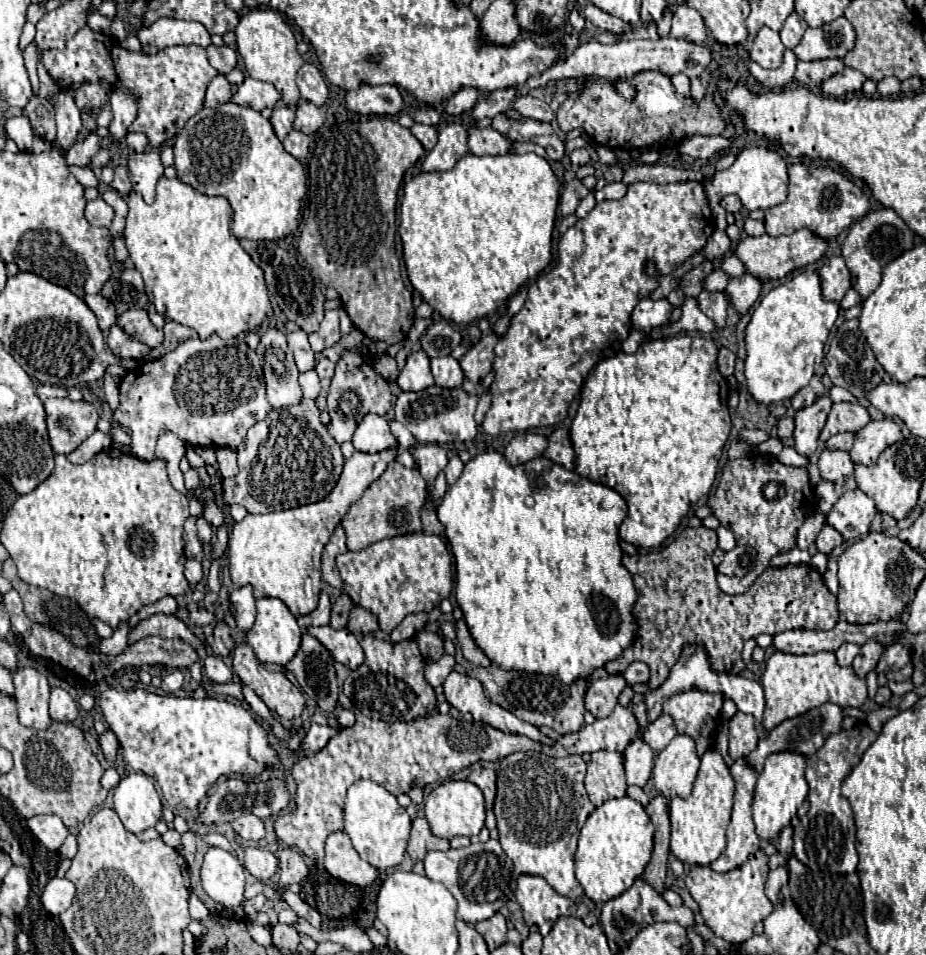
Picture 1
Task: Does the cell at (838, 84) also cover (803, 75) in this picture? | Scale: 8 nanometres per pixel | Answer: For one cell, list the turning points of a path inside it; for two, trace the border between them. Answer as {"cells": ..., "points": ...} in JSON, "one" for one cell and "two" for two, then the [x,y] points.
{"cells":"two","points":[[818,89],[823,81],[840,73],[846,66]]}

